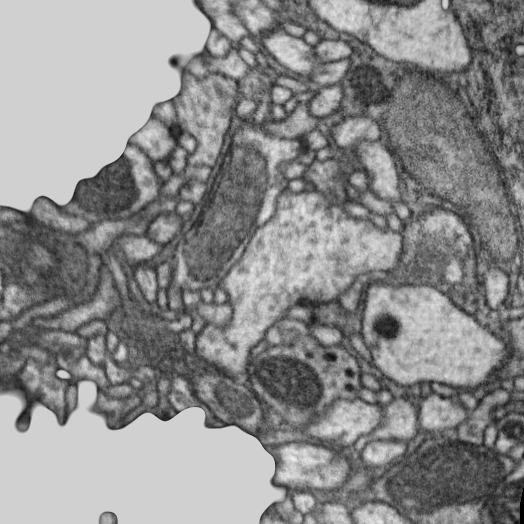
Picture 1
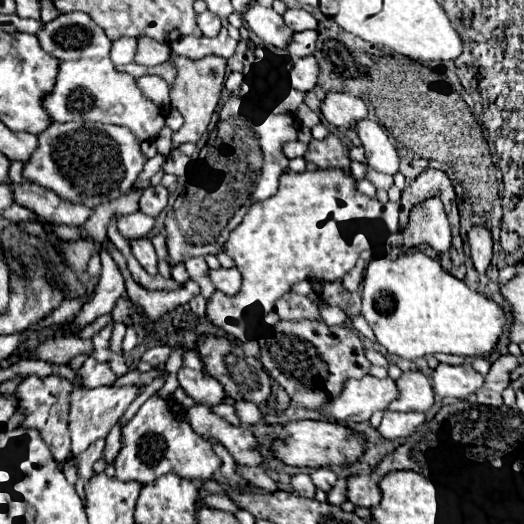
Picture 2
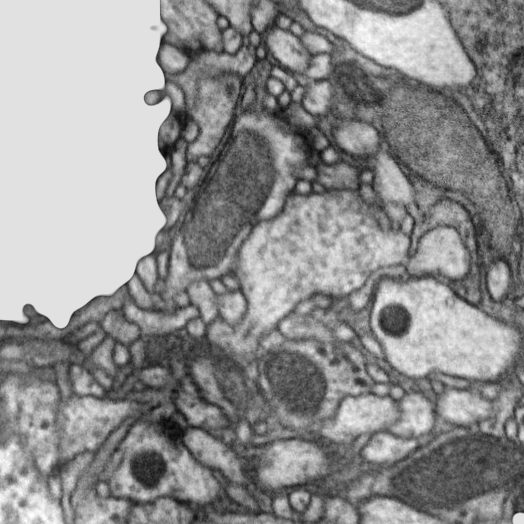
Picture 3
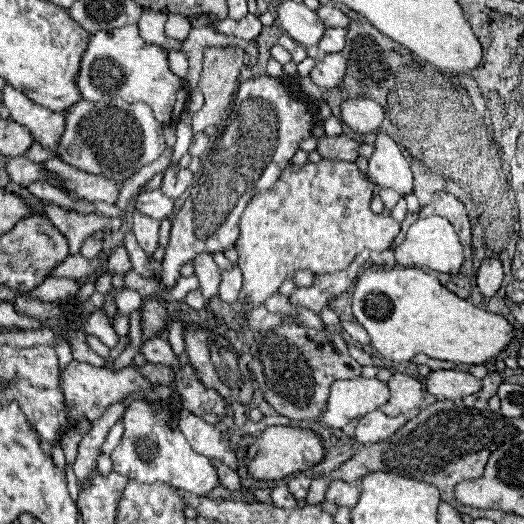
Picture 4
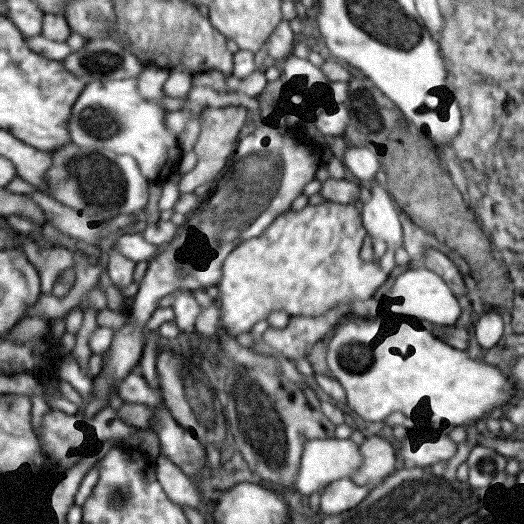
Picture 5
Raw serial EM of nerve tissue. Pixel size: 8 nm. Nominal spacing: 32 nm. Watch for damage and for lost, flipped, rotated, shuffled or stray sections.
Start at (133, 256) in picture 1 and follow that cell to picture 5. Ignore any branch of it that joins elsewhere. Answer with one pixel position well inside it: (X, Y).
(133, 246)

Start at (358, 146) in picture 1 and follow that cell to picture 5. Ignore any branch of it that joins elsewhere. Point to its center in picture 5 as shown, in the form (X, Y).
(382, 220)

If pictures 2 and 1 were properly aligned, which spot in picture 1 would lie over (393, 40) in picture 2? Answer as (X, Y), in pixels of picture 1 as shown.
(416, 57)

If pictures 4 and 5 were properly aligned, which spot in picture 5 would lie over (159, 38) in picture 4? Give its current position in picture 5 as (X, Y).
(156, 96)

